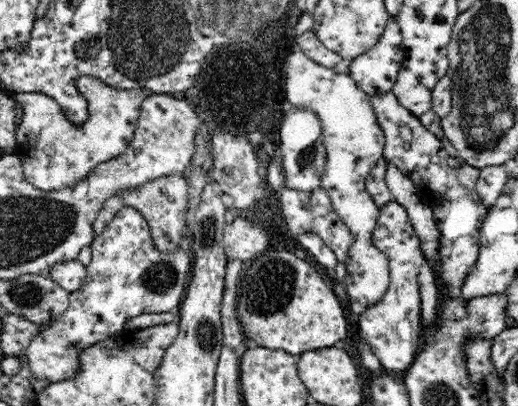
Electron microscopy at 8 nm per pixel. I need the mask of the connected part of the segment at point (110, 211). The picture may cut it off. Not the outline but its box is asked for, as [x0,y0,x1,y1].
[94,174,188,253]

